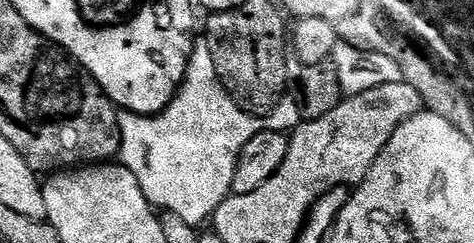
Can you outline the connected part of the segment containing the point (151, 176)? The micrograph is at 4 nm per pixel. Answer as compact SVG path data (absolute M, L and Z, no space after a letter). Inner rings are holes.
M204 39L194 40L185 82L177 88L171 103L162 113L146 115L125 111L120 114L120 118L120 164L128 167L131 175L139 179L139 187L150 205L165 213L179 215L183 223L194 227L201 227L204 221L206 224L213 212L233 193L233 180L240 163L240 154L247 141L259 131L258 118L240 109L229 98L229 92L215 71L215 59L211 59L209 42Z

